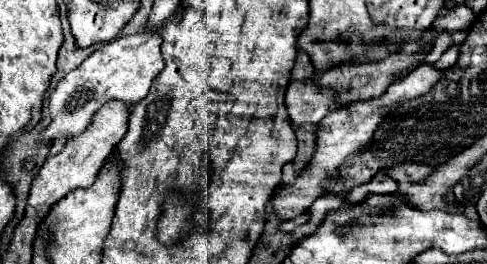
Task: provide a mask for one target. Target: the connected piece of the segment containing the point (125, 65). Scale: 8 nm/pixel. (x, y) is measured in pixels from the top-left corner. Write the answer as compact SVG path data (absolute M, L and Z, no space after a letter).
M143 31L135 35L117 37L115 41L105 43L101 49L89 55L77 69L67 73L67 77L63 77L53 89L49 101L51 125L41 133L39 143L51 143L63 135L65 137L81 135L91 123L97 109L111 99L123 101L127 105L135 105L141 99L145 99L153 79L163 69L163 57L159 45L161 45L159 33Z

